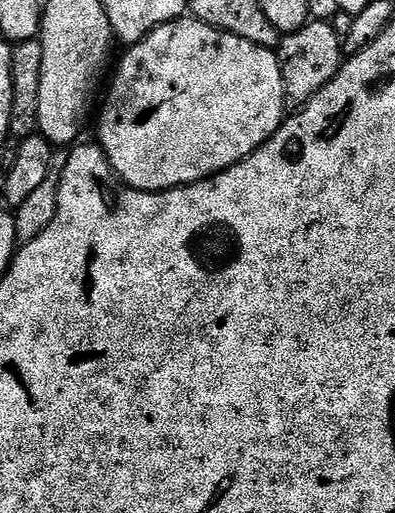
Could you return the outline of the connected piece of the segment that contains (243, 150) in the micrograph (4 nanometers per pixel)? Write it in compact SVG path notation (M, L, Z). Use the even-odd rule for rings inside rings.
M193 19L170 21L167 25L156 27L140 43L129 46L125 50L122 62L114 73L114 82L106 93L106 102L102 105L102 114L98 117L98 137L96 144L104 151L112 171L118 180L128 189L139 189L149 193L159 193L165 189L179 189L181 185L191 185L203 181L206 177L214 177L223 173L228 167L243 161L252 155L268 138L277 131L288 113L284 79L280 75L280 63L275 50L256 47L256 43L248 43L248 39L240 39L231 33L214 29Z

